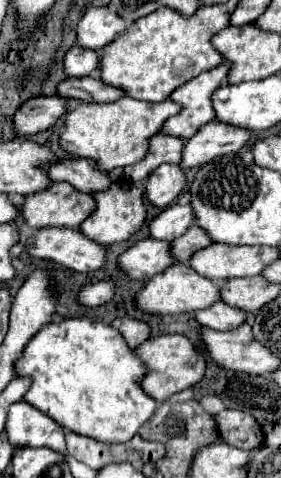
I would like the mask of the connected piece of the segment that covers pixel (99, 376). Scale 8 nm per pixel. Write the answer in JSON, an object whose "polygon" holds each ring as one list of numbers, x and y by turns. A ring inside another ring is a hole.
{"polygon":[[66,319,62,323,50,323,44,327,44,331,40,331,40,335,32,337,32,343,28,343,24,349,20,363,16,363,16,375,32,379,32,387,24,401,44,411,66,431,74,431,102,443,130,441,138,429,154,415,156,401,140,387,140,379,144,379,146,373,146,365,140,361,136,351,128,347,118,329,88,319]]}

